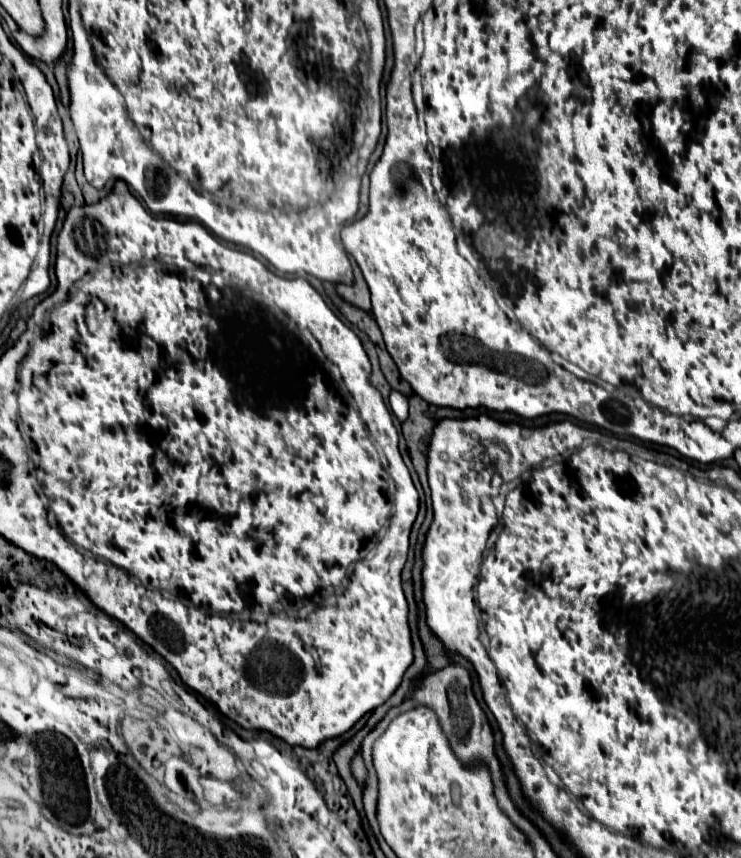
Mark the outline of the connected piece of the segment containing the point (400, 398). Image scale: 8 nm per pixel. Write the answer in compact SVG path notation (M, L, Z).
M391 391L389 396L389 406L400 422L404 422L409 417L408 397L401 394L399 391Z

